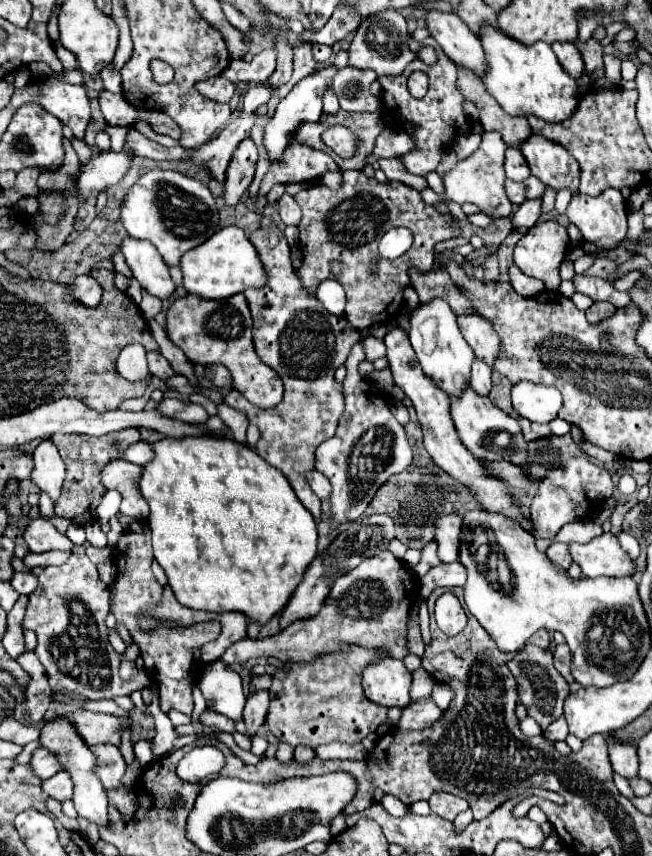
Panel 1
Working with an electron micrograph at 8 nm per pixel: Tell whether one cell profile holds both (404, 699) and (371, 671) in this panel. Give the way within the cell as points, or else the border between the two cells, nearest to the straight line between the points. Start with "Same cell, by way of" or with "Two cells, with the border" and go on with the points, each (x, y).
Same cell, by way of (388, 681)

